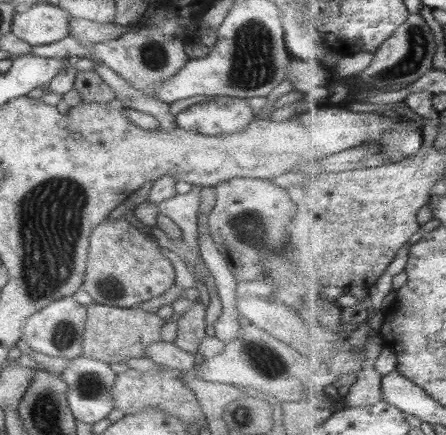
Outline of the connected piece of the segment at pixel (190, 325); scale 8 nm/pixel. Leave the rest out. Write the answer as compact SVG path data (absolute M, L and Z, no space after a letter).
M195 299L191 307L176 321L176 336L171 343L187 353L197 352L200 341L206 336L205 311L206 307L200 303L200 299Z

